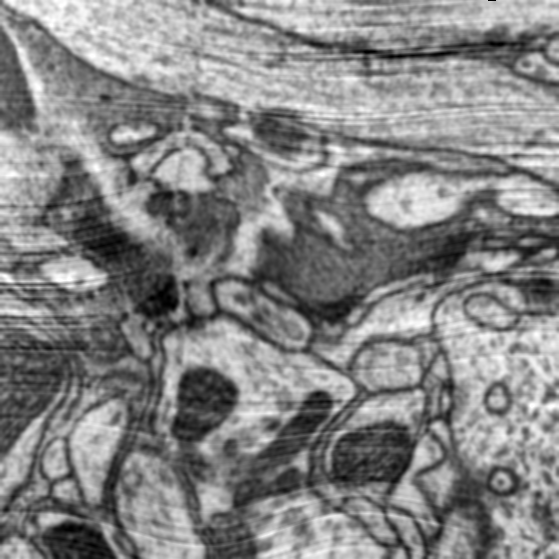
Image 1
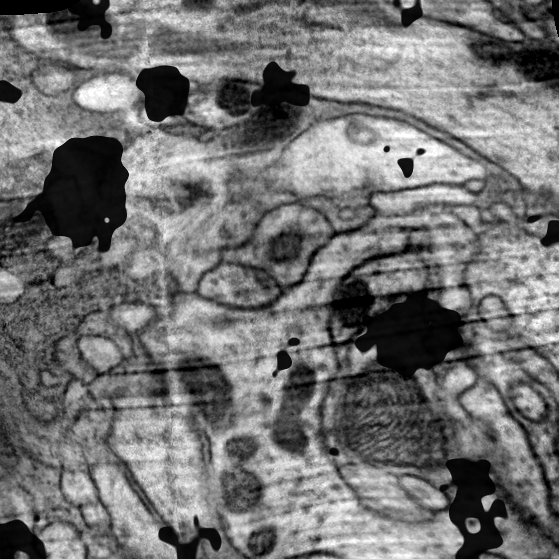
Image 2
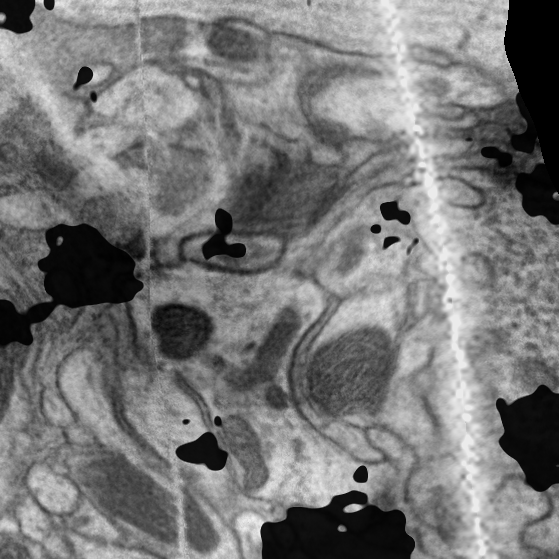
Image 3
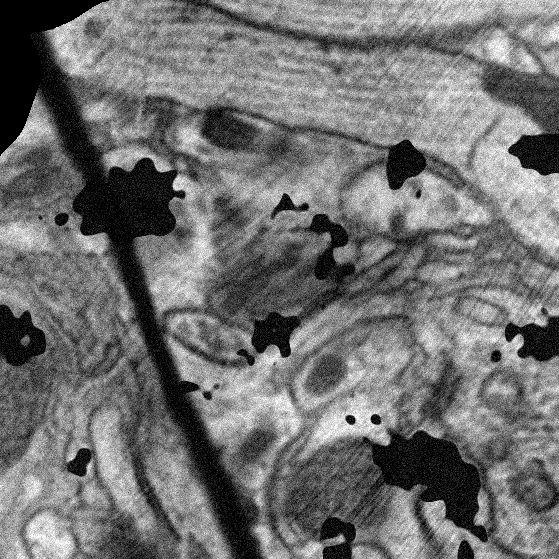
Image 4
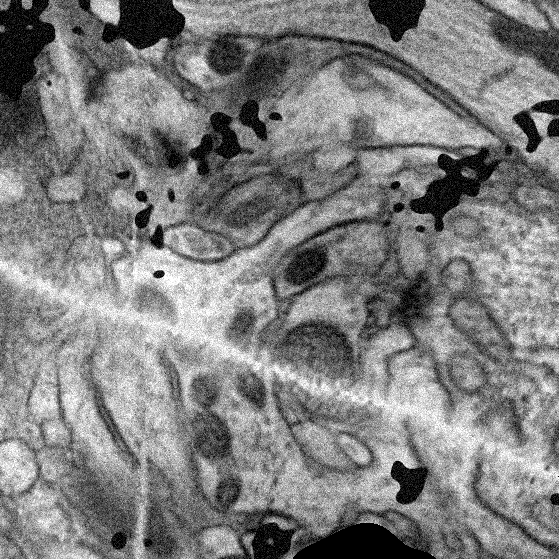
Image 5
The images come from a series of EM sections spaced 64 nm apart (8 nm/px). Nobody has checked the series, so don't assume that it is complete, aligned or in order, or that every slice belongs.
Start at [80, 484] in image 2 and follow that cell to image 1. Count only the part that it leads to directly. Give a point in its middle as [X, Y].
[54, 461]

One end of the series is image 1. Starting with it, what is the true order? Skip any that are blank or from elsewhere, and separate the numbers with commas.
1, 3, 4, 5, 2

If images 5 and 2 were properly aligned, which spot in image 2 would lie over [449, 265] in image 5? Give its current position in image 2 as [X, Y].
[482, 301]

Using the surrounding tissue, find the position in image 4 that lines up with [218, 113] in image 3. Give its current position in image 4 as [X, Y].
[211, 199]

